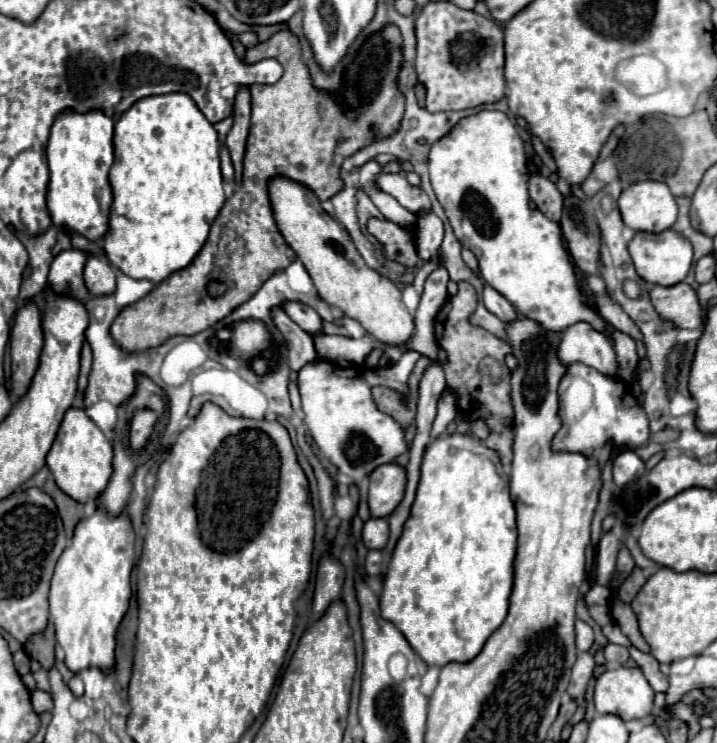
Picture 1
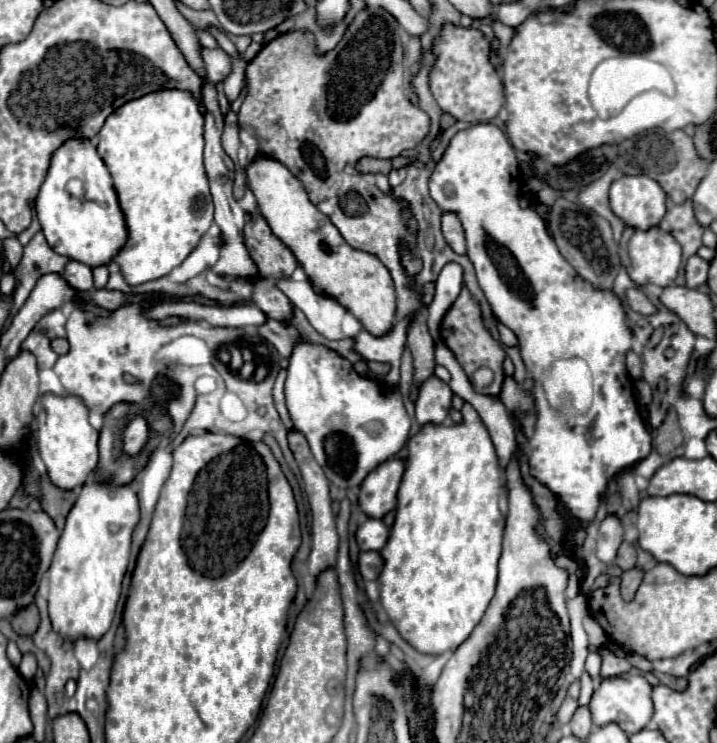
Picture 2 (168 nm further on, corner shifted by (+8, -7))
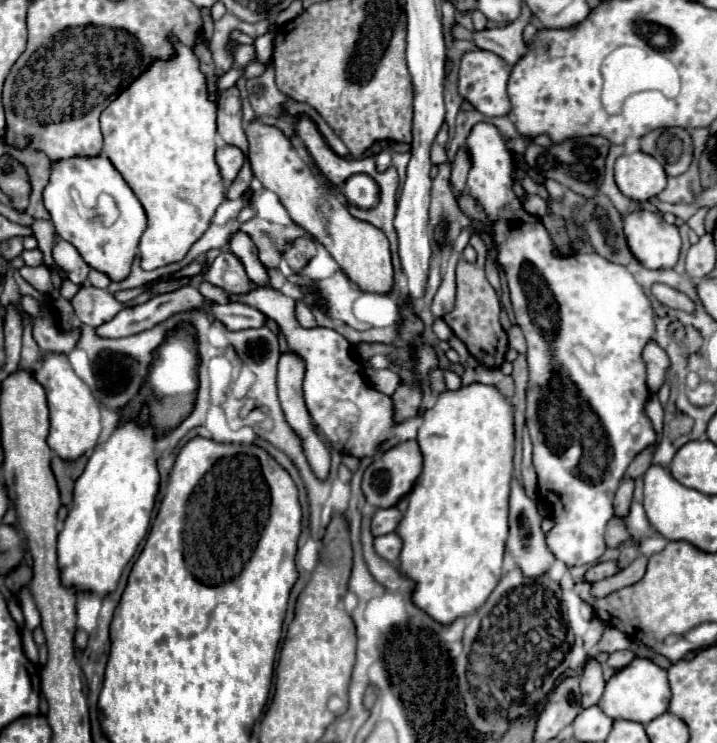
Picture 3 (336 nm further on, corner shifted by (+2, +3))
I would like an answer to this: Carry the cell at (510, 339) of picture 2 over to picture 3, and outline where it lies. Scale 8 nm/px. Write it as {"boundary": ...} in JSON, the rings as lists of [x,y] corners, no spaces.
{"boundary":[[[512,326],[512,328],[508,330],[508,344],[510,344],[510,348],[514,348],[516,352],[526,354],[526,340],[524,340],[524,334],[522,334],[522,330],[520,330],[518,326]]]}

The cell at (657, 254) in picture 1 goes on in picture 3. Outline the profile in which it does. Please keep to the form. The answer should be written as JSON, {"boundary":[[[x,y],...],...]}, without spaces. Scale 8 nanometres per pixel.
{"boundary":[[[634,210],[624,218],[624,234],[632,254],[652,270],[674,268],[680,256],[680,234],[658,212]]]}

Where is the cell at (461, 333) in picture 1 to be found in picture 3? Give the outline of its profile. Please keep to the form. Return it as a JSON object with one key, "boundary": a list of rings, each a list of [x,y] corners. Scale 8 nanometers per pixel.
{"boundary":[[[472,236],[470,244],[474,246],[474,250],[478,252],[478,260],[476,264],[468,264],[464,260],[458,262],[456,266],[456,300],[454,300],[454,308],[444,314],[444,322],[452,328],[452,332],[468,346],[470,354],[474,358],[478,358],[484,366],[488,368],[498,368],[504,362],[504,354],[508,350],[508,340],[506,340],[506,332],[500,326],[500,302],[498,296],[494,292],[494,288],[490,286],[490,282],[486,280],[484,274],[484,262],[486,262],[486,244],[480,236]]]}

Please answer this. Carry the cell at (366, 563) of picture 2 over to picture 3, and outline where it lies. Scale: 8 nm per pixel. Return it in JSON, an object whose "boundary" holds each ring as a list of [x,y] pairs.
{"boundary":[[[390,532],[390,534],[384,534],[384,536],[378,536],[374,540],[374,548],[376,552],[390,560],[390,562],[396,562],[398,556],[400,556],[400,550],[402,550],[402,538],[396,534],[396,532]]]}

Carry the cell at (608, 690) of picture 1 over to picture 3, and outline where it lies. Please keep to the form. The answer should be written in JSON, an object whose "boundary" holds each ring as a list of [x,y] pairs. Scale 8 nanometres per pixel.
{"boundary":[[[636,658],[636,660],[632,660],[632,664],[628,664],[620,672],[616,672],[606,682],[606,690],[600,700],[602,710],[610,718],[616,718],[616,720],[624,718],[624,720],[640,722],[640,724],[648,724],[656,716],[664,714],[668,710],[668,704],[670,704],[670,688],[668,688],[666,670],[646,658]]]}

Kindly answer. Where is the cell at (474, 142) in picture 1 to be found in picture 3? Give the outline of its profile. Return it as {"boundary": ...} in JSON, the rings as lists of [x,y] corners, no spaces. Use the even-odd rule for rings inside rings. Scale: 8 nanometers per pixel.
{"boundary":[[[478,122],[468,140],[466,140],[466,148],[470,154],[470,174],[468,174],[468,182],[466,182],[466,190],[472,198],[476,198],[484,210],[486,210],[486,222],[490,224],[490,234],[494,240],[494,248],[498,250],[498,262],[504,268],[506,276],[508,276],[508,286],[510,286],[510,300],[512,300],[512,308],[516,314],[516,322],[524,332],[526,344],[528,344],[528,368],[530,368],[530,378],[528,378],[528,388],[526,388],[526,426],[530,432],[530,440],[532,440],[532,460],[534,460],[534,468],[538,474],[538,500],[548,504],[550,508],[550,518],[554,520],[552,530],[546,534],[546,542],[550,546],[550,550],[554,552],[554,556],[564,562],[566,566],[584,566],[584,564],[596,564],[600,560],[600,556],[606,550],[606,542],[604,542],[604,530],[606,530],[606,522],[614,516],[614,508],[612,508],[612,500],[614,494],[618,490],[620,480],[626,474],[628,464],[634,460],[634,456],[638,452],[642,452],[646,446],[656,442],[656,432],[652,428],[650,418],[646,416],[646,402],[648,402],[648,386],[646,386],[646,368],[644,368],[644,360],[640,356],[640,352],[644,350],[644,344],[648,344],[648,340],[652,340],[652,334],[656,332],[654,326],[654,312],[652,312],[652,304],[648,300],[648,296],[644,294],[642,286],[634,280],[634,276],[628,272],[626,266],[622,264],[612,264],[610,260],[604,260],[602,256],[596,254],[572,254],[568,258],[558,256],[552,248],[552,240],[546,232],[546,228],[542,226],[542,222],[528,214],[522,206],[522,202],[516,198],[516,194],[512,192],[512,154],[506,148],[506,140],[504,136],[498,132],[496,126],[488,124],[488,122]],[[574,346],[584,346],[590,350],[590,354],[594,356],[594,370],[592,372],[582,372],[582,374],[574,374],[570,370],[570,360],[574,360],[572,356],[572,348]]]}

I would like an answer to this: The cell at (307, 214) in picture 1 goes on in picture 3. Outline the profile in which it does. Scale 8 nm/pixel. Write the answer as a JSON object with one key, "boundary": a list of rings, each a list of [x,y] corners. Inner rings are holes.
{"boundary":[[[254,120],[246,128],[246,138],[250,142],[248,158],[254,176],[264,184],[264,188],[280,196],[280,202],[286,206],[290,218],[300,224],[308,234],[312,234],[320,244],[324,244],[324,248],[332,254],[332,258],[340,264],[340,268],[354,284],[368,292],[386,294],[392,288],[394,276],[386,234],[370,222],[354,218],[340,198],[322,190],[306,162],[300,158],[292,140],[286,138],[280,128],[266,126]],[[322,196],[328,200],[328,206],[320,202]]]}

